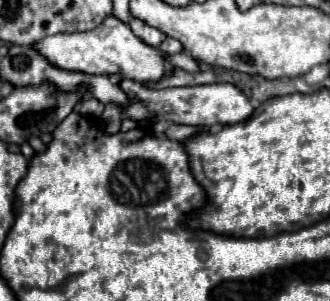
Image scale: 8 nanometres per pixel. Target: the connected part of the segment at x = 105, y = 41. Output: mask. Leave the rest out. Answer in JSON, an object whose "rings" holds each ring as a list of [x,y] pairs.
{"rings":[[[106,17],[96,29],[84,31],[84,33],[58,33],[44,37],[32,45],[50,65],[64,69],[64,71],[80,71],[86,75],[122,75],[126,79],[134,81],[158,81],[170,65],[164,61],[164,55],[140,41],[128,23],[116,19],[116,17]]]}

